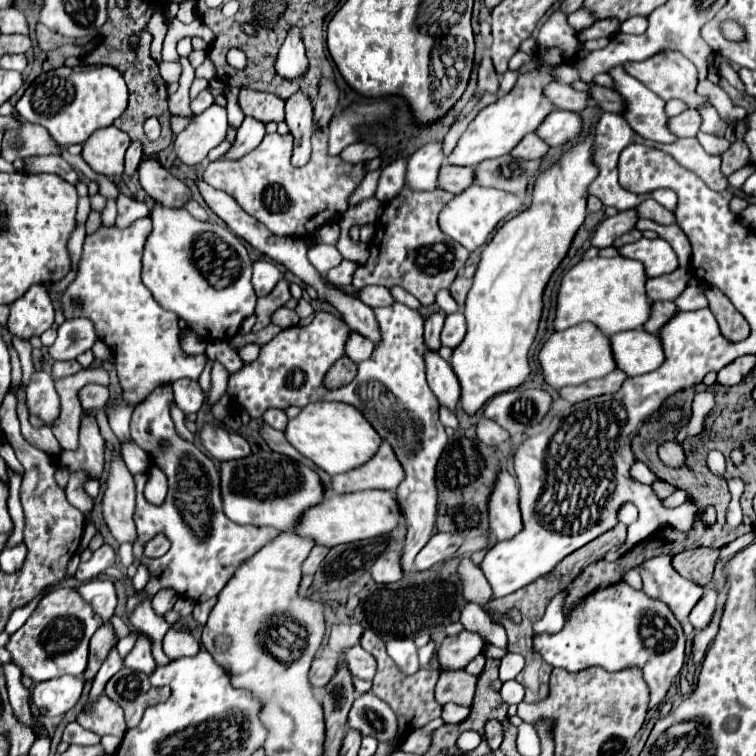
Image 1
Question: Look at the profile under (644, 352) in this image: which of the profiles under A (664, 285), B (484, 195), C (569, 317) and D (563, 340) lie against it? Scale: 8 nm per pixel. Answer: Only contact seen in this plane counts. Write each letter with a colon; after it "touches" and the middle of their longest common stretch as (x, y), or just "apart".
A: apart
B: apart
C: touches (626, 330)
D: touches (612, 353)

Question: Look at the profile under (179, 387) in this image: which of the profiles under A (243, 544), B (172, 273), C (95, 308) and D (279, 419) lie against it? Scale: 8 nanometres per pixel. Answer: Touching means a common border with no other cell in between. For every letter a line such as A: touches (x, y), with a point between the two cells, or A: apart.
A: touches (172, 391)
B: apart
C: touches (184, 377)
D: apart

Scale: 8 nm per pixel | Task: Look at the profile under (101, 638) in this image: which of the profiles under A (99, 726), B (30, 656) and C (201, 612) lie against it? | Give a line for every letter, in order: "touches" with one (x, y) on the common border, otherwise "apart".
A: apart
B: touches (88, 649)
C: apart

